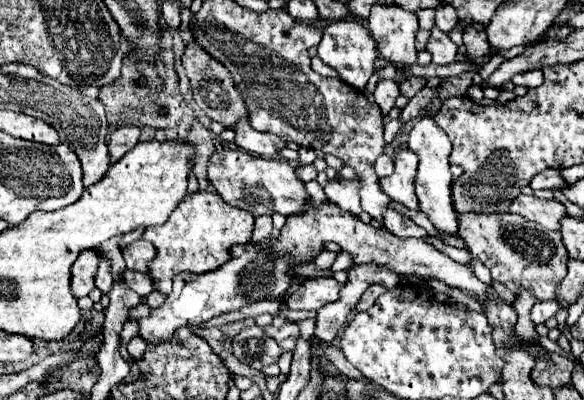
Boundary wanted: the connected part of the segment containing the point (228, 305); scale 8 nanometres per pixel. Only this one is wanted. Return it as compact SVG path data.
M309 200L301 214L287 216L287 222L281 228L279 238L269 238L261 244L233 246L229 260L221 268L215 268L205 274L191 274L191 272L177 274L173 278L173 292L167 296L165 304L155 308L147 318L139 320L139 334L147 342L159 342L169 338L181 326L199 326L215 316L241 310L253 302L277 300L289 290L291 270L299 264L313 262L325 250L327 242L339 244L343 252L351 254L355 264L373 260L375 264L385 264L393 268L393 272L397 274L417 274L421 278L437 278L449 286L477 294L477 300L485 306L487 310L485 316L493 326L495 346L513 344L513 340L509 340L509 332L517 320L517 314L493 292L491 286L483 284L469 266L453 262L449 256L441 254L435 246L427 244L421 238L399 238L387 230L377 230L371 224L363 224L357 216L341 210L337 204L329 200L325 200L319 206L313 200Z

